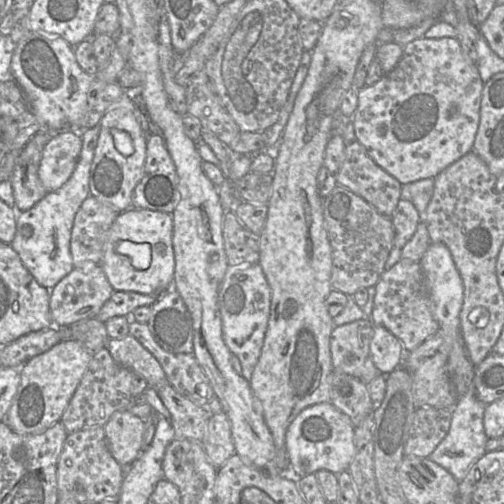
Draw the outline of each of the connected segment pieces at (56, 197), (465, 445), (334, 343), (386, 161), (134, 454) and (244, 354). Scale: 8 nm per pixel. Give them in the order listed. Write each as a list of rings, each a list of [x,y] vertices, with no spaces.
[[[100,125],[81,131],[82,148],[78,162],[69,179],[59,189],[47,193],[38,203],[22,212],[15,204],[16,234],[11,247],[18,253],[24,266],[37,282],[48,290],[68,275],[73,266],[70,252],[70,239],[75,215],[82,202],[90,195],[90,167],[98,142]]]
[[[474,383],[461,395],[451,410],[452,419],[446,437],[440,442],[428,458],[446,469],[453,477],[461,482],[469,469],[487,452],[488,437],[484,431],[483,417],[486,405],[475,395]]]
[[[360,319],[334,327],[330,336],[333,369],[342,370],[366,385],[377,377],[380,372],[370,352],[373,333],[371,319]]]
[[[419,38],[403,47],[403,54],[393,70],[383,74],[381,79],[371,86],[364,86],[357,91],[358,104],[352,116],[356,140],[366,149],[371,159],[382,169],[396,178],[402,185],[420,179],[435,178],[445,168],[456,162],[473,149],[474,140],[480,122],[480,105],[484,84],[477,64],[466,58],[457,38],[439,39]]]
[[[123,409],[115,412],[103,428],[113,458],[123,468],[129,467],[143,451],[145,421]]]
[[[259,263],[228,266],[219,287],[218,306],[224,342],[239,358],[242,376],[250,383],[261,355],[271,307],[271,288]]]

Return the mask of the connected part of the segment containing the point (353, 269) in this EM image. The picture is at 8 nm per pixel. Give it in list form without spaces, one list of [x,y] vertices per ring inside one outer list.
[[[336,185],[329,195],[323,198],[323,214],[332,249],[332,288],[353,296],[361,288],[376,286],[386,270],[385,263],[394,247],[395,231],[391,217],[382,215],[362,197],[341,185]]]

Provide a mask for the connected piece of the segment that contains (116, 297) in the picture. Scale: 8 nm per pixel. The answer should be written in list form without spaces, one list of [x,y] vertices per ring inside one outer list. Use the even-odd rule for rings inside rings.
[[[114,291],[103,305],[96,318],[103,323],[116,316],[130,316],[136,308],[152,306],[159,298],[158,294]]]

